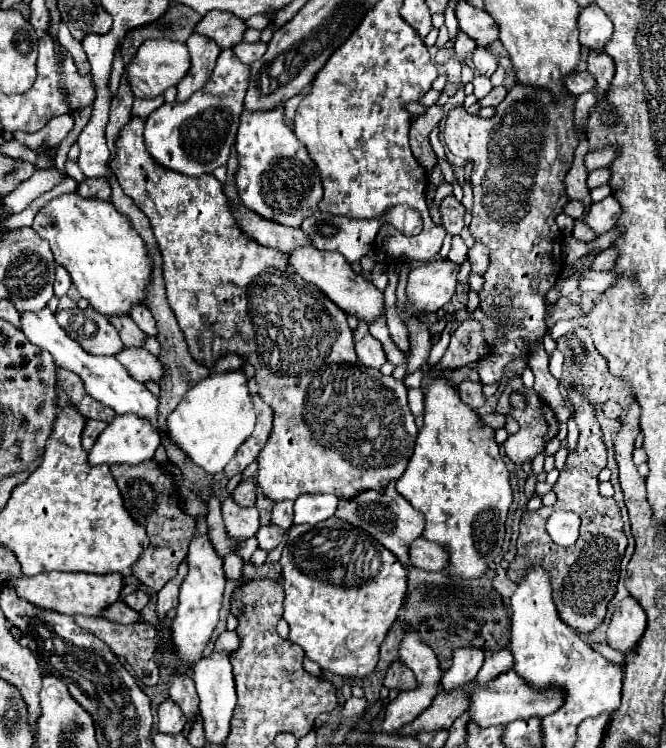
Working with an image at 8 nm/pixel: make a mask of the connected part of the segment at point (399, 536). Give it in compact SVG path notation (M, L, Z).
M391 480L385 486L385 492L365 490L365 492L361 492L361 496L355 496L353 500L339 500L339 508L337 508L335 516L341 520L349 520L353 526L369 532L387 550L391 550L401 560L403 566L407 566L407 568L411 566L409 556L407 556L409 544L421 536L425 520L423 520L421 512L413 510L413 506L409 506L407 500L395 492L395 480Z

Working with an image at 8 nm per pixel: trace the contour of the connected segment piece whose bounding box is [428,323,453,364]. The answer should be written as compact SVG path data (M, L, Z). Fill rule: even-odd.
M449 323L441 333L439 340L433 344L428 357L428 362L430 364L437 364L446 352L449 345L450 330L452 330L452 327L453 324Z

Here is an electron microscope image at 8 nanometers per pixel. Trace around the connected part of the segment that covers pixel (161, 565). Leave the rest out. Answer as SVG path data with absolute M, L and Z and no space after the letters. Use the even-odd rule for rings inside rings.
M145 460L143 464L137 464L137 466L115 464L111 466L111 472L117 480L127 512L131 514L133 520L145 526L149 536L147 550L139 556L137 564L133 564L131 568L133 578L149 586L151 590L159 592L165 586L165 582L177 574L177 566L187 556L187 548L195 530L195 520L183 512L181 500L173 482L169 480L169 476L163 474L161 466L155 460Z

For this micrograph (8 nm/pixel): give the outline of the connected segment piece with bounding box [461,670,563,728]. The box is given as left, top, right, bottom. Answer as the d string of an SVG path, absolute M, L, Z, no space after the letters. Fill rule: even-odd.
M513 670L503 672L503 676L497 676L489 682L485 682L485 684L479 684L479 682L471 680L467 684L463 684L461 688L465 692L469 692L469 708L467 708L469 718L471 718L471 722L475 722L481 728L509 724L509 722L519 720L519 718L525 718L525 720L527 718L545 718L547 714L551 714L553 710L559 708L561 696L563 696L559 688L553 688L551 692L533 690Z

